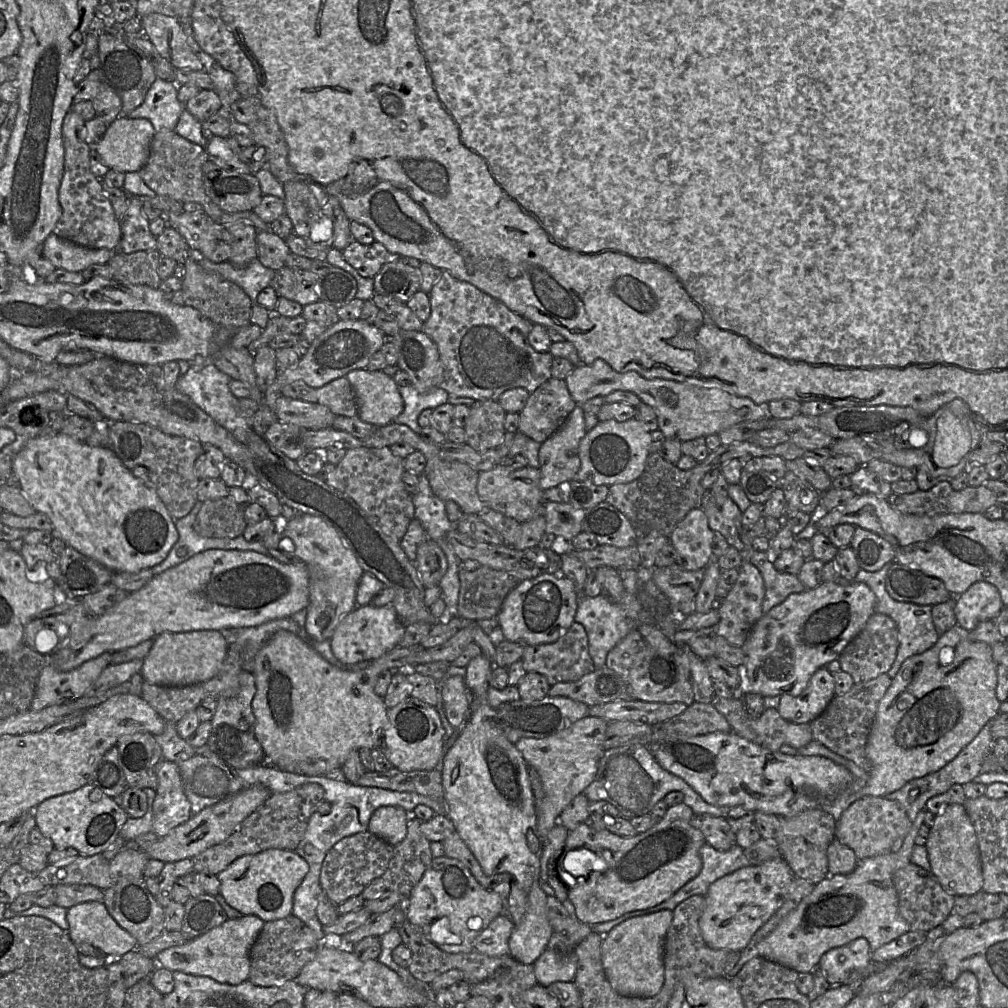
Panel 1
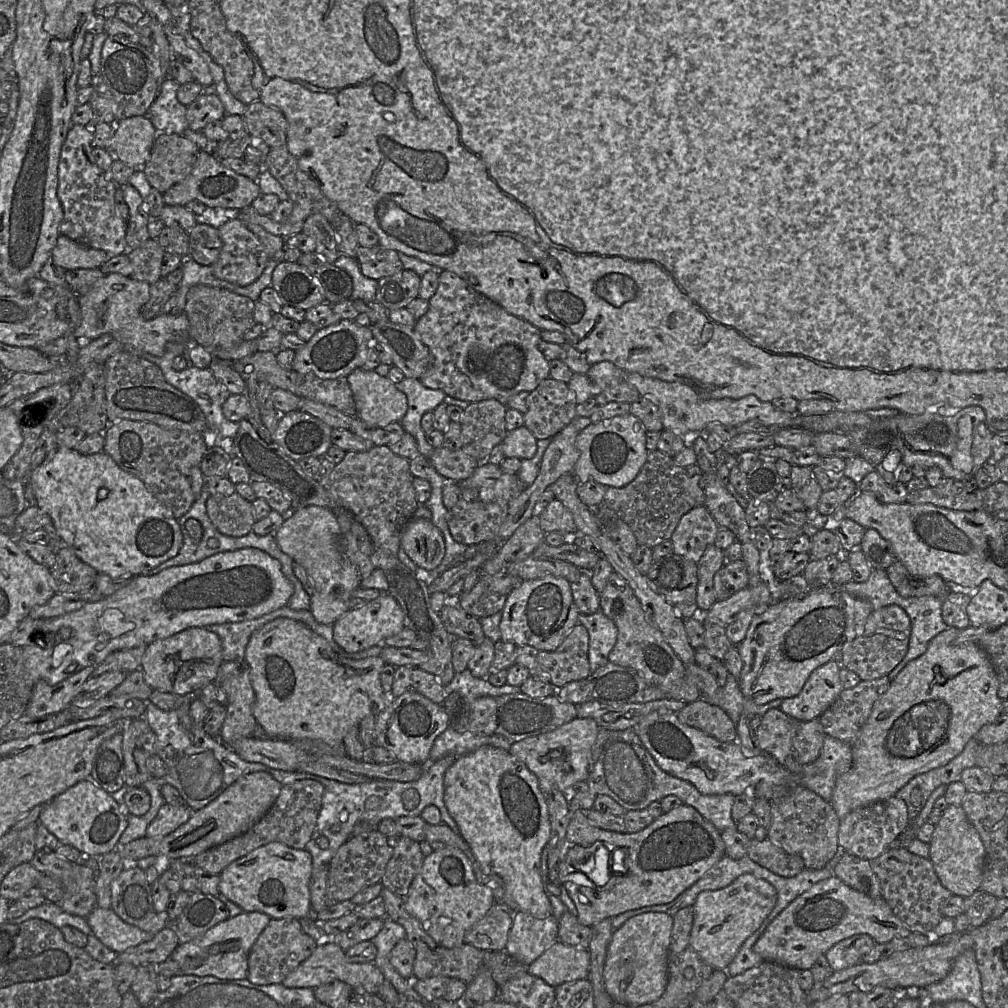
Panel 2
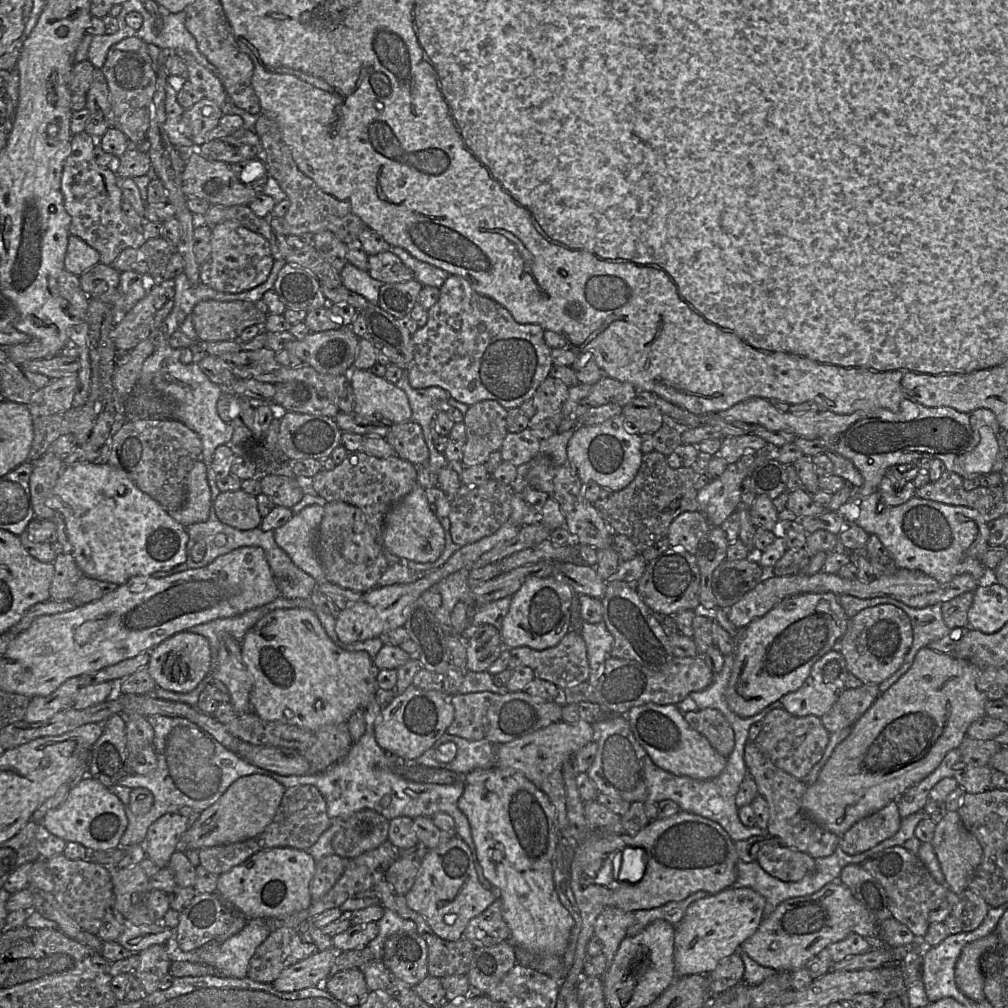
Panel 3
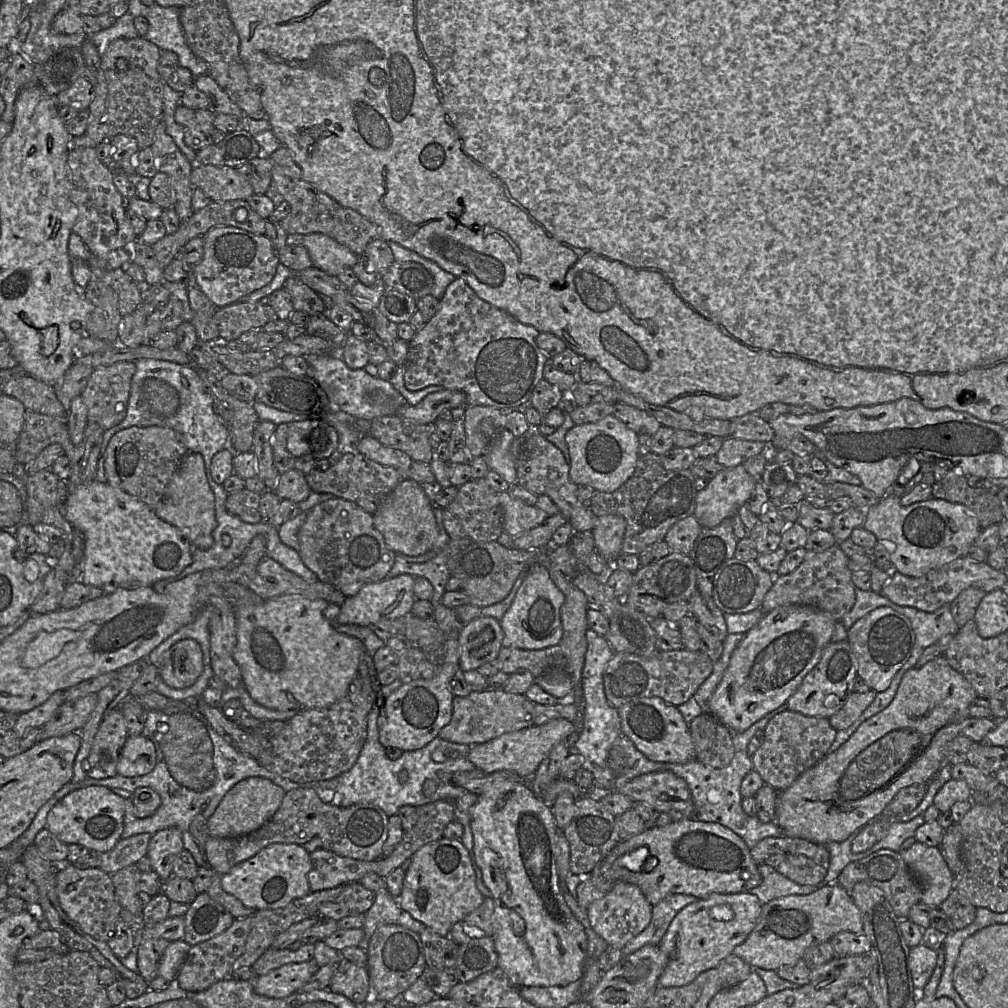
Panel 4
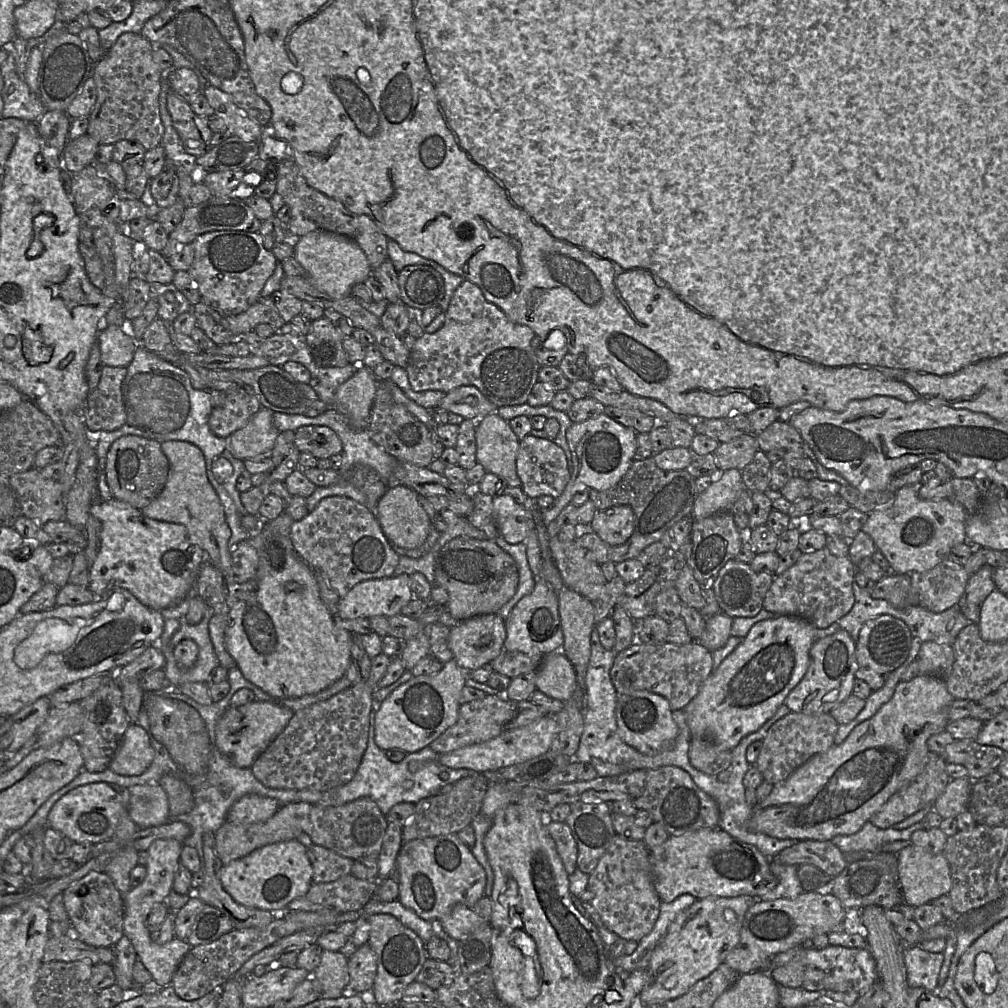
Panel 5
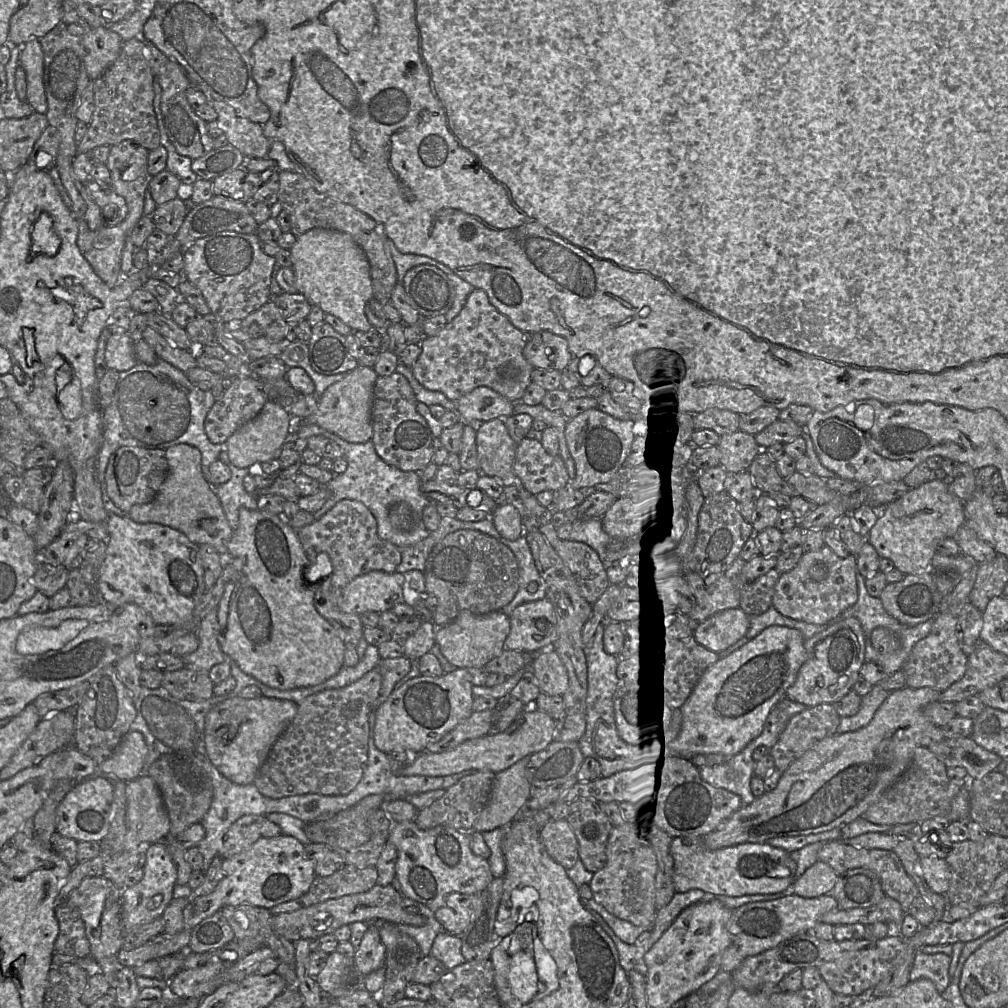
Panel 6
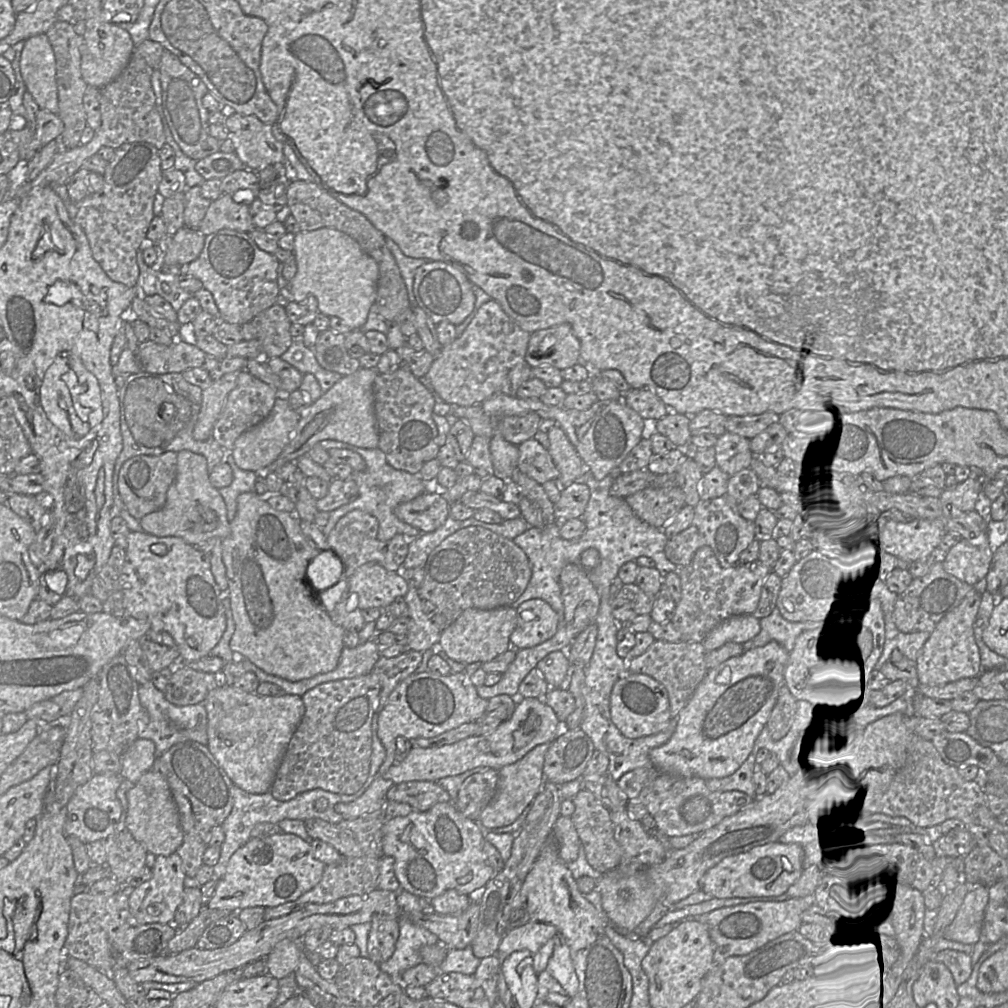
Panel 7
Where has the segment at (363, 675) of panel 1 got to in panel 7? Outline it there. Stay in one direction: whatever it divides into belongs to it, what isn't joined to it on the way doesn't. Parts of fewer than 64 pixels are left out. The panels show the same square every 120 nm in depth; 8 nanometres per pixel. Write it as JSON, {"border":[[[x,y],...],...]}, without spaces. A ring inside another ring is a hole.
{"border":[[[255,491],[244,492],[237,497],[237,511],[234,519],[230,521],[230,534],[223,538],[221,542],[222,560],[226,568],[228,579],[227,592],[229,594],[231,611],[235,622],[235,631],[229,646],[230,649],[236,653],[236,656],[242,655],[267,674],[296,682],[330,672],[337,667],[344,648],[343,637],[345,629],[336,625],[331,620],[328,613],[313,598],[314,586],[310,584],[309,579],[306,579],[306,570],[312,560],[312,548],[309,546],[302,533],[300,519],[295,513],[275,510],[268,504],[265,497],[266,496],[258,495]]]}

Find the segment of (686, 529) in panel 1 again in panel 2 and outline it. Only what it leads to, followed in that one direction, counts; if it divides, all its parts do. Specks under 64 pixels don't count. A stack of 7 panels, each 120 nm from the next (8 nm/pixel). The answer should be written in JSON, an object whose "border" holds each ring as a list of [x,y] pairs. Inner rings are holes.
{"border":[[[704,506],[685,513],[670,540],[673,553],[698,563],[706,548],[714,544],[719,526]]]}

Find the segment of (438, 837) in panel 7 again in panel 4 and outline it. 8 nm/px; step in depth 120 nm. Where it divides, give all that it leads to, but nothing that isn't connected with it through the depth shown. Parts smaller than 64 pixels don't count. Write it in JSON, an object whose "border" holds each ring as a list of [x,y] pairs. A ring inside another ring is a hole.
{"border":[[[444,837],[424,845],[412,855],[407,862],[402,892],[398,897],[403,910],[443,937],[449,936],[452,926],[477,909],[483,900],[484,896],[476,886],[476,875],[468,850],[460,840]]]}

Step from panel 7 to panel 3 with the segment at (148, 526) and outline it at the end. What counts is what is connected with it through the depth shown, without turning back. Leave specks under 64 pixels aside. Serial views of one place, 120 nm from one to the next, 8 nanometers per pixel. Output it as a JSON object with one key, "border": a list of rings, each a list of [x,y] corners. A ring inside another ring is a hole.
{"border":[[[198,460],[187,477],[187,499],[178,510],[168,512],[185,528],[196,523],[206,522],[211,507],[211,490],[207,479],[207,467]]]}

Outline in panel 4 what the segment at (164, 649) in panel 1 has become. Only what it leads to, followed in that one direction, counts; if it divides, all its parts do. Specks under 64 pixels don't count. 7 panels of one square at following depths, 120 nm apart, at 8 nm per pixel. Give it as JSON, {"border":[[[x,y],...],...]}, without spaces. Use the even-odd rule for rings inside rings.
{"border":[[[194,639],[180,640],[162,653],[155,666],[159,677],[168,686],[190,687],[204,670],[201,646]]]}

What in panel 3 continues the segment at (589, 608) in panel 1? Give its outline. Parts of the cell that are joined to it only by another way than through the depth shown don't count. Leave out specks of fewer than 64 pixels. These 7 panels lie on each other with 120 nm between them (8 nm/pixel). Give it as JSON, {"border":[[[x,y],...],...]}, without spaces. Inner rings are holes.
{"border":[[[584,621],[581,626],[581,635],[586,643],[589,663],[587,682],[592,687],[596,687],[604,673],[606,661],[612,657],[614,638],[604,621],[599,623]]]}

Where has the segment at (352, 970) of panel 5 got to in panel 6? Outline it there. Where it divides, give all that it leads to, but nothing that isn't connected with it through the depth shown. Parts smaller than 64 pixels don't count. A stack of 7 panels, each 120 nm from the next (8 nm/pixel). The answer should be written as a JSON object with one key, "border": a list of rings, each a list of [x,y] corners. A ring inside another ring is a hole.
{"border":[[[368,923],[368,930],[355,950],[353,962],[354,970],[363,977],[384,966],[385,946],[373,923]]]}

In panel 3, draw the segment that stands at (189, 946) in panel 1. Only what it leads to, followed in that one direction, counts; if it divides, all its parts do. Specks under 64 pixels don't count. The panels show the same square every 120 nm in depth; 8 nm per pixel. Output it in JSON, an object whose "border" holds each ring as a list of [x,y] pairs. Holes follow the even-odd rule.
{"border":[[[249,919],[243,929],[222,942],[210,942],[189,953],[180,953],[187,961],[212,966],[219,976],[242,979],[249,961],[270,930],[263,919]]]}

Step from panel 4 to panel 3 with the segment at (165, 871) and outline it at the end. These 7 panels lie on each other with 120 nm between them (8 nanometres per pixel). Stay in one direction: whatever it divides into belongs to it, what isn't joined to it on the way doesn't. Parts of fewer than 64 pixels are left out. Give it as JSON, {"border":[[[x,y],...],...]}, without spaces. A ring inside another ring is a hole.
{"border":[[[167,813],[152,823],[144,841],[146,856],[159,868],[168,867],[172,854],[178,850],[181,836],[188,829],[187,818],[180,813]]]}

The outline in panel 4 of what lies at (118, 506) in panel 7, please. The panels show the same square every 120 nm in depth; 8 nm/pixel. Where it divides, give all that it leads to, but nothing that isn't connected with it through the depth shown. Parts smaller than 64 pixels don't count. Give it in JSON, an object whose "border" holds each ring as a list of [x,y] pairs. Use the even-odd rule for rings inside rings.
{"border":[[[139,359],[132,378],[127,415],[118,425],[104,432],[100,456],[105,456],[112,437],[132,426],[161,426],[178,432],[189,452],[199,453],[205,461],[207,479],[210,479],[213,457],[219,451],[230,448],[230,428],[215,413],[214,397],[202,381],[193,365],[157,360]]]}

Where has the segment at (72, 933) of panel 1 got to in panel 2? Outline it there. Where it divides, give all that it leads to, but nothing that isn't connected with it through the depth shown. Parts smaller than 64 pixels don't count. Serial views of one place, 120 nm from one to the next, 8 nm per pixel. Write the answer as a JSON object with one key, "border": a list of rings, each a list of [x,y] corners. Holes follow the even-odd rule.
{"border":[[[96,906],[86,917],[86,921],[92,934],[117,953],[122,953],[154,937],[154,934],[124,922],[111,908]]]}

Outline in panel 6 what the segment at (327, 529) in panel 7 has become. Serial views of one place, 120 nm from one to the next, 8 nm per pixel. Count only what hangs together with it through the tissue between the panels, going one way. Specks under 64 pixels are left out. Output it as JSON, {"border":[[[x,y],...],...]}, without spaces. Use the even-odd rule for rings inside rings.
{"border":[[[296,421],[296,437],[308,439],[311,436],[321,435],[334,441],[343,451],[344,459],[347,461],[346,470],[334,475],[332,480],[325,486],[330,491],[330,497],[325,504],[313,513],[315,520],[319,520],[336,503],[341,500],[356,500],[365,505],[373,514],[377,521],[377,532],[380,539],[388,541],[399,548],[411,546],[425,539],[429,535],[429,530],[422,520],[424,508],[431,502],[422,492],[422,479],[419,473],[413,471],[403,471],[387,464],[377,454],[371,440],[364,443],[351,443],[342,439],[338,435],[321,428],[316,424]],[[403,501],[410,505],[415,527],[412,531],[402,532],[392,527],[388,516],[389,506],[395,502]]]}

